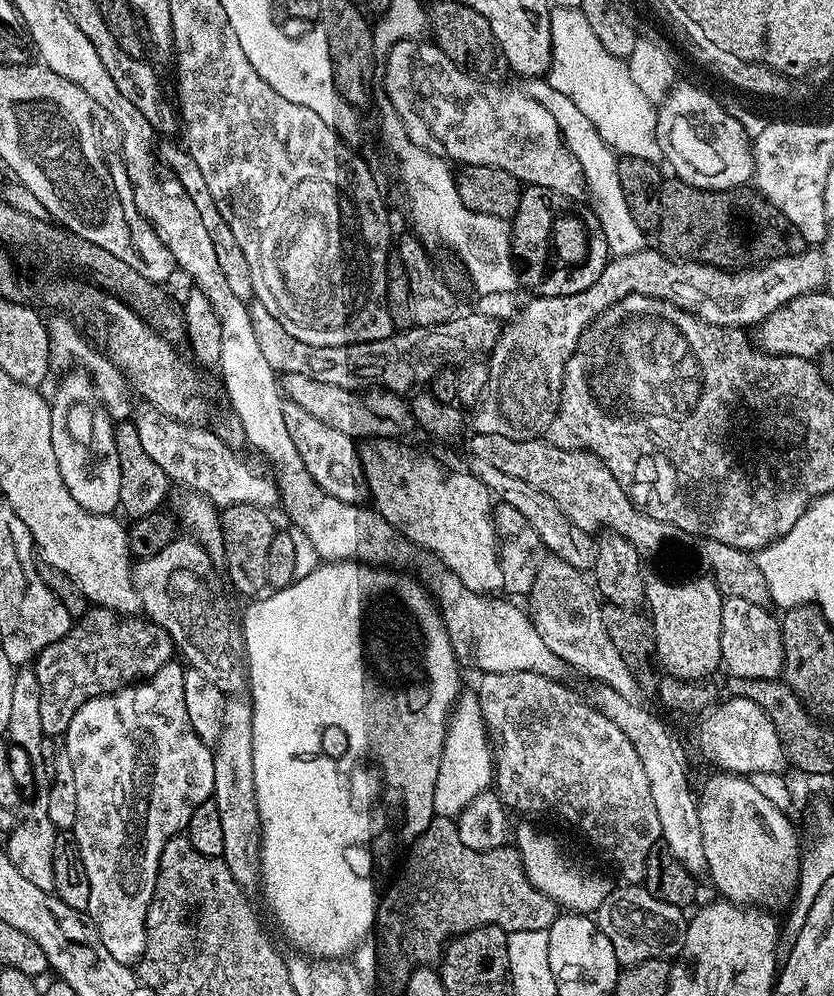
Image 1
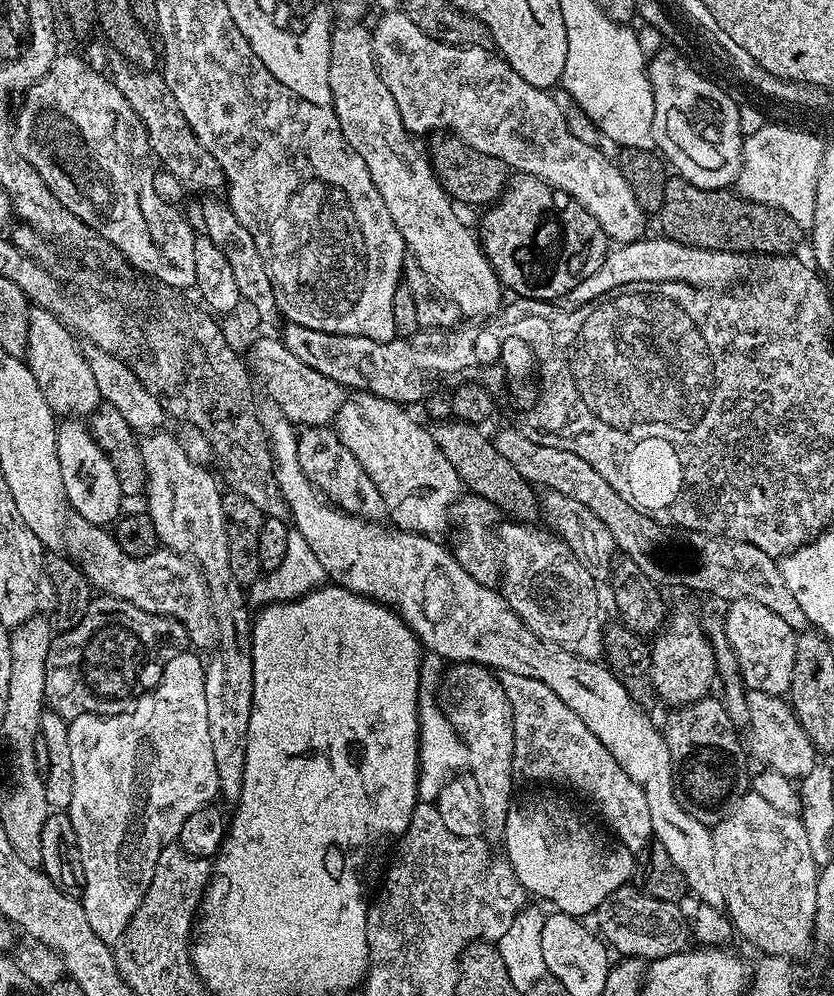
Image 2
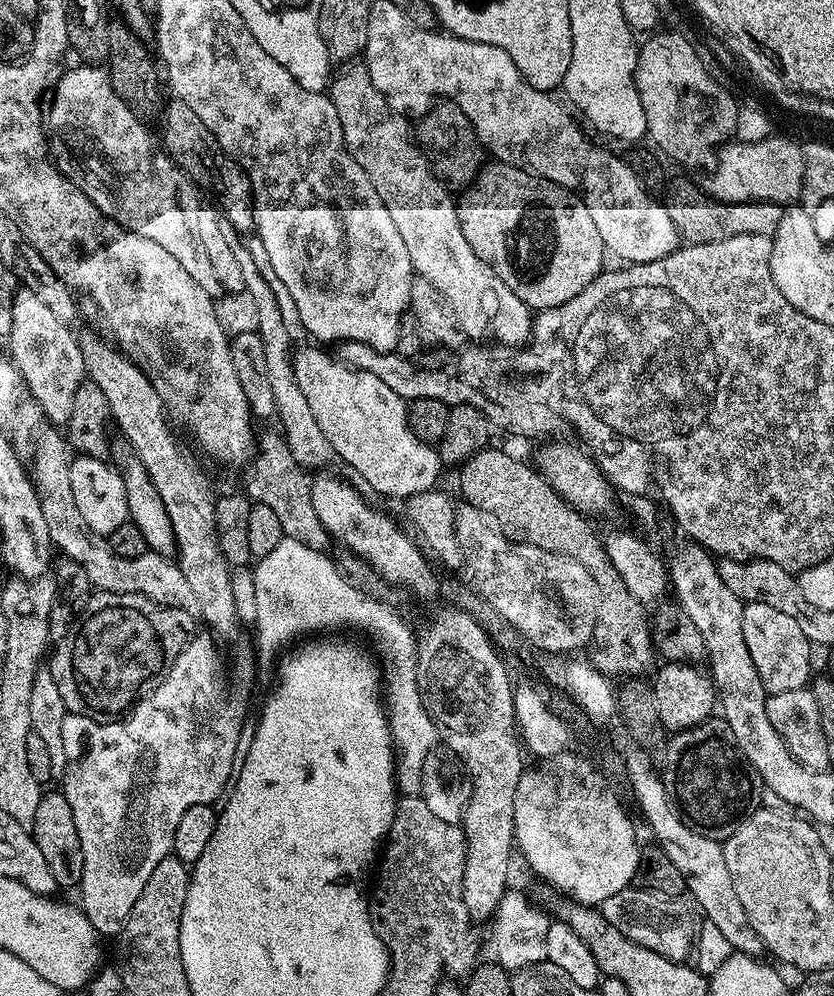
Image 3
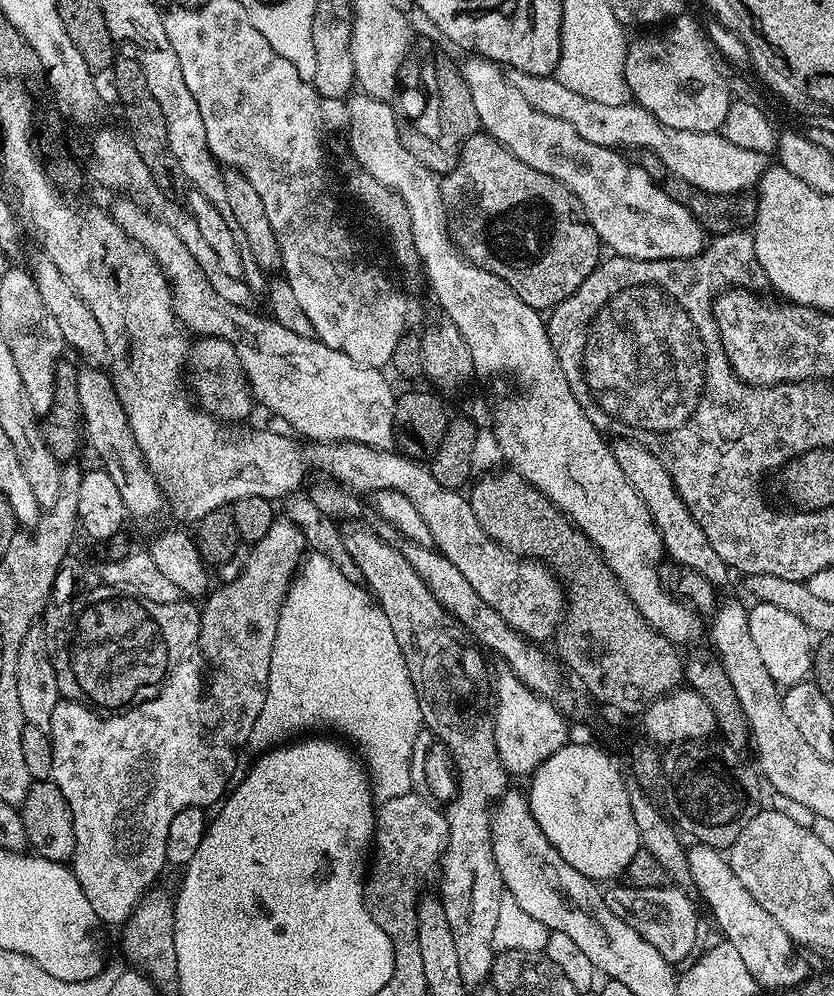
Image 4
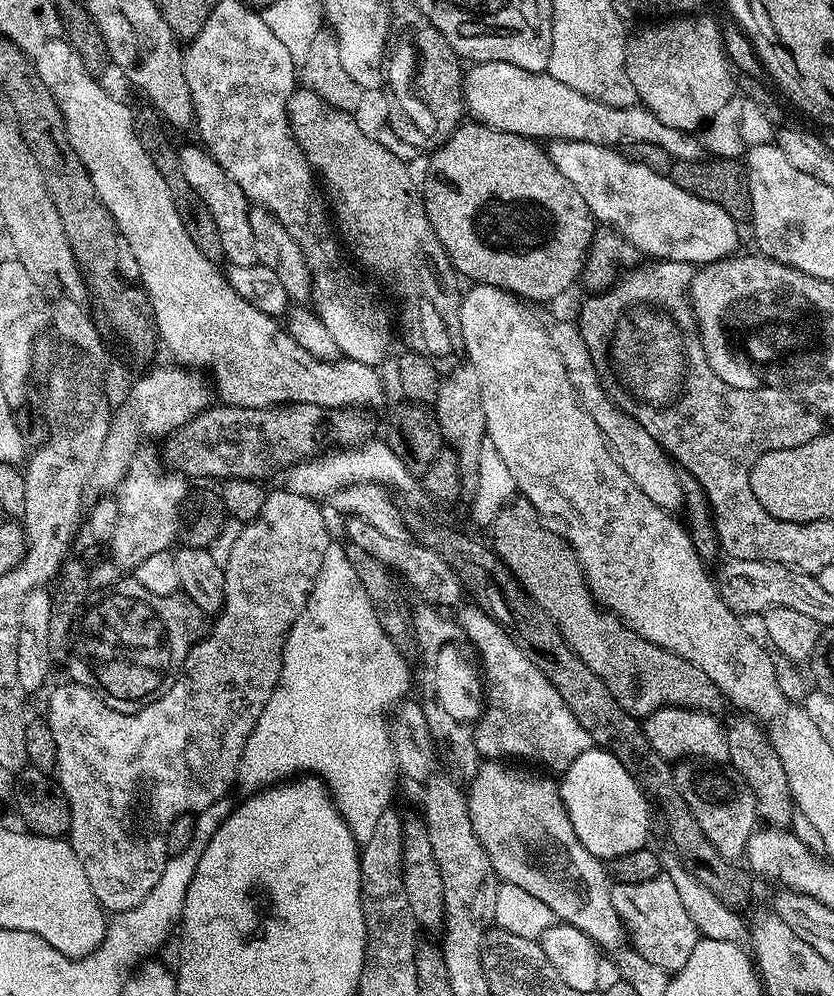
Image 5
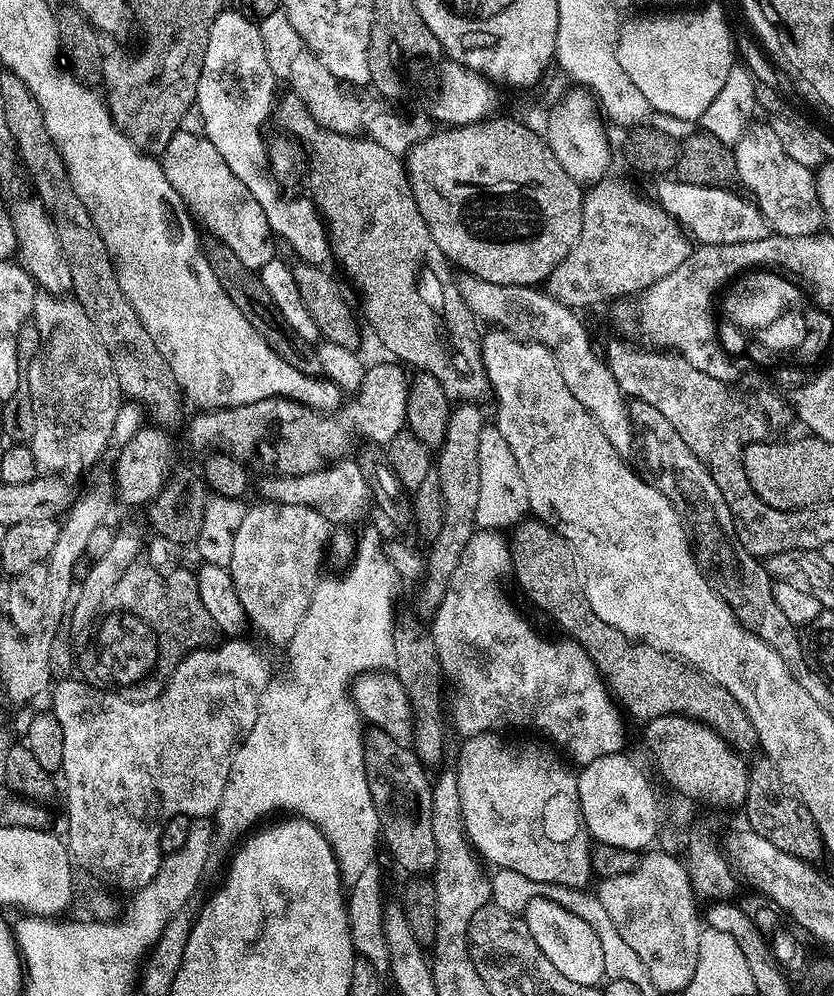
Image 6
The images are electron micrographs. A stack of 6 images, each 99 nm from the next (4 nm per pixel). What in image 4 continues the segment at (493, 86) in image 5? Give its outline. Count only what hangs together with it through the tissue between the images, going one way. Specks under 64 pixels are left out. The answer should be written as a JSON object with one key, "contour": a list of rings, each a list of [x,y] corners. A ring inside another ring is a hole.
{"contour":[[[512,72],[509,80],[530,106],[552,118],[560,118],[562,122],[570,122],[570,126],[574,126],[574,130],[578,130],[578,134],[582,134],[586,142],[617,150],[654,150],[654,154],[662,158],[671,175],[686,178],[690,186],[698,186],[698,190],[715,196],[734,196],[747,193],[747,188],[755,189],[766,169],[770,167],[767,155],[734,146],[719,131],[674,130],[660,124],[658,118],[654,118],[654,114],[650,114],[650,110],[646,110],[641,104],[629,102],[622,106],[602,106],[602,102],[590,102],[590,98],[574,94],[574,90],[563,86],[553,75]]]}

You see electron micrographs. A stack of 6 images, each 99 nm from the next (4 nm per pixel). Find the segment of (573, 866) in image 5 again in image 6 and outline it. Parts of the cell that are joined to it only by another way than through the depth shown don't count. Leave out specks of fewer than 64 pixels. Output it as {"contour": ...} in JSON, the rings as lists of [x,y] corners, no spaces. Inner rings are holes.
{"contour":[[[495,731],[482,732],[479,736],[470,736],[463,741],[464,745],[460,748],[460,766],[456,770],[456,776],[454,776],[454,782],[458,786],[458,795],[460,795],[460,805],[462,806],[462,814],[464,815],[464,830],[468,834],[468,839],[475,851],[480,853],[486,860],[487,858],[493,863],[496,868],[509,868],[510,870],[518,870],[518,874],[526,874],[526,878],[536,881],[537,885],[544,886],[544,884],[552,884],[555,880],[560,880],[564,876],[564,872],[560,867],[568,860],[568,851],[572,848],[572,843],[579,838],[580,832],[582,836],[582,817],[580,814],[580,781],[578,779],[577,773],[574,771],[571,772],[554,753],[551,752],[548,748],[543,748],[540,744],[535,744],[534,741],[528,740],[525,744],[515,744],[512,740],[507,740],[506,737],[500,736],[504,734],[497,734]]]}

